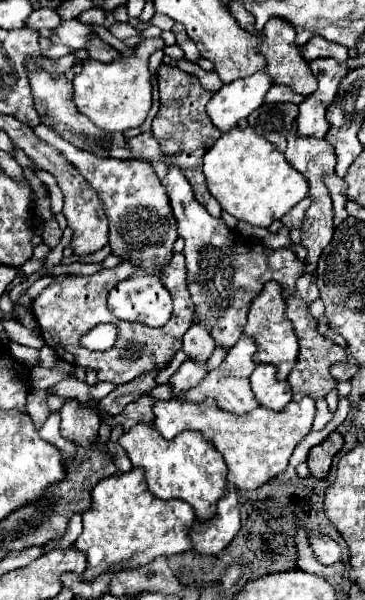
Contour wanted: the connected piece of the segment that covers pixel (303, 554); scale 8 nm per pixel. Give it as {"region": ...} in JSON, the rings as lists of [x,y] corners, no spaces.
{"region":[[[298,525],[296,535],[294,536],[297,548],[298,548],[298,567],[308,571],[308,573],[314,573],[314,575],[320,575],[320,577],[334,577],[334,575],[342,575],[344,573],[344,565],[342,563],[336,563],[334,567],[324,567],[316,561],[312,549],[307,539],[307,532],[303,525]]]}

